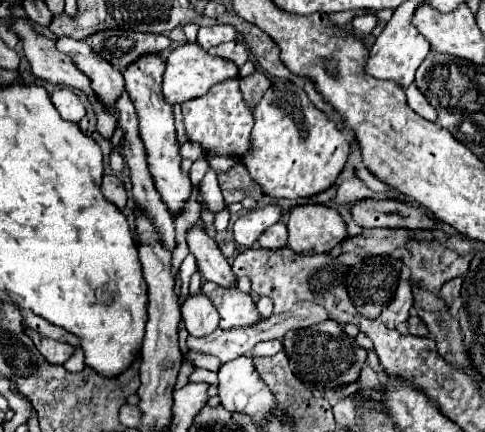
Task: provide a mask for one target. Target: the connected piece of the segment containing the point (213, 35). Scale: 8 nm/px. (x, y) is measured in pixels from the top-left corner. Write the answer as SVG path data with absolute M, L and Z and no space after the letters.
M221 24L221 26L211 26L211 28L199 28L199 34L197 34L197 42L209 50L213 46L219 46L223 42L231 42L237 38L237 30L233 26L227 26L227 24Z

